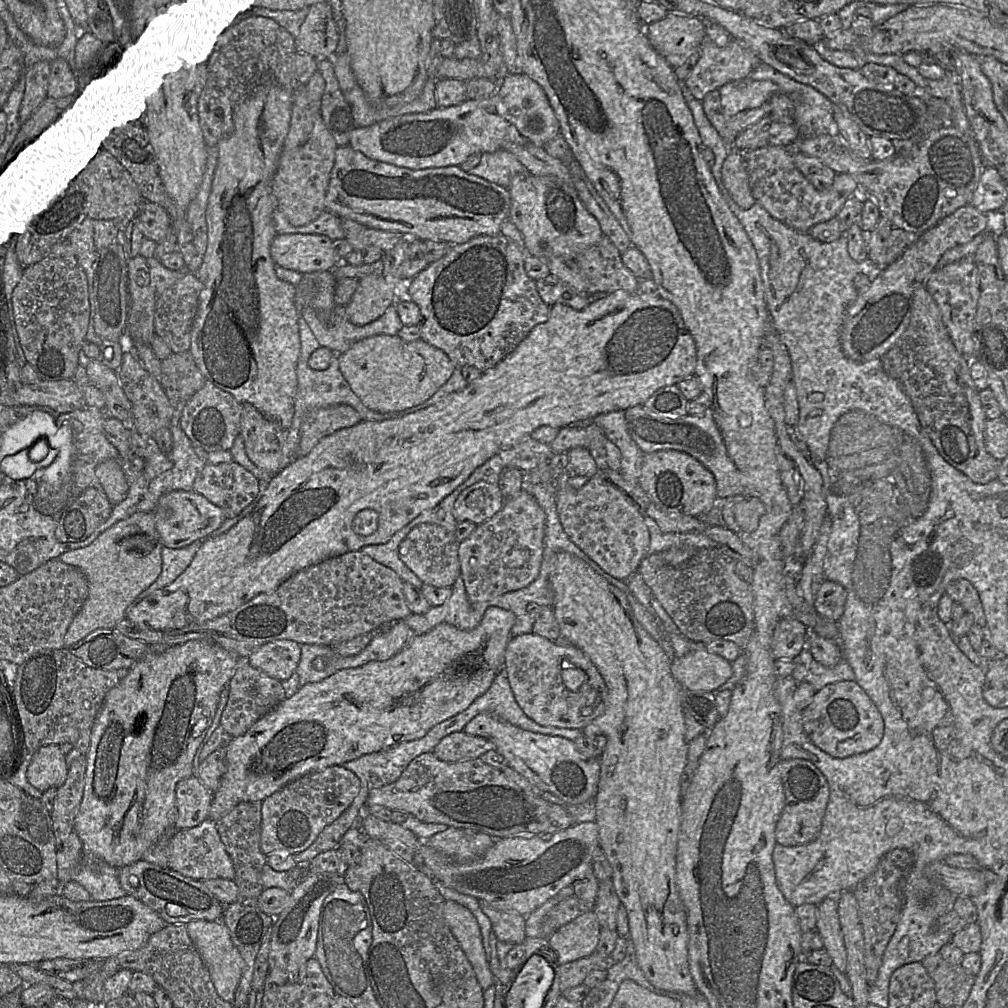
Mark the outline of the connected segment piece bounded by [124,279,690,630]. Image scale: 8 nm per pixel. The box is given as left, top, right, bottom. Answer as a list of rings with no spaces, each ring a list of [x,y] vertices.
[[[642,280],[638,281],[638,291],[634,294],[630,294],[624,291],[617,291],[612,293],[592,293],[592,295],[588,295],[586,297],[586,302],[584,302],[584,307],[581,309],[574,309],[572,307],[563,305],[563,304],[554,304],[551,306],[550,314],[548,318],[536,325],[529,334],[519,343],[519,345],[515,348],[513,352],[508,354],[505,358],[503,358],[500,362],[495,364],[493,367],[481,371],[474,366],[468,365],[464,363],[464,357],[461,356],[461,342],[466,342],[468,347],[468,336],[435,336],[435,333],[438,331],[437,329],[426,329],[418,330],[417,327],[404,327],[401,326],[399,332],[394,335],[376,335],[369,338],[365,338],[359,341],[354,342],[346,351],[339,353],[339,365],[340,371],[343,374],[344,378],[350,385],[352,391],[356,394],[356,396],[360,399],[366,407],[389,407],[389,406],[402,406],[403,411],[407,411],[404,415],[389,415],[389,416],[374,416],[374,412],[370,411],[365,408],[359,408],[353,410],[352,407],[349,406],[347,403],[337,404],[331,407],[324,407],[318,406],[314,409],[310,410],[305,414],[305,416],[301,419],[299,425],[299,435],[296,434],[296,430],[294,429],[293,420],[291,426],[288,429],[290,431],[290,448],[295,449],[296,451],[296,458],[290,462],[287,466],[282,468],[276,474],[272,476],[263,476],[259,479],[259,494],[258,496],[247,506],[243,509],[243,511],[239,515],[227,515],[225,514],[222,516],[221,520],[215,525],[222,523],[222,526],[218,527],[218,534],[205,534],[196,540],[188,543],[184,547],[181,548],[162,548],[162,567],[160,574],[156,578],[156,580],[147,587],[142,593],[140,593],[135,601],[130,605],[124,617],[130,621],[130,623],[136,623],[139,625],[143,625],[145,627],[151,627],[154,630],[181,630],[193,623],[219,623],[220,618],[228,615],[229,612],[239,608],[245,602],[249,601],[253,597],[264,593],[270,592],[275,589],[286,577],[291,575],[292,573],[306,568],[308,566],[320,563],[329,558],[333,558],[336,556],[340,556],[347,552],[353,551],[361,551],[363,547],[373,544],[381,544],[387,542],[390,537],[399,529],[406,526],[409,522],[411,522],[414,518],[420,515],[422,512],[435,508],[447,495],[449,495],[457,486],[463,483],[470,474],[474,471],[474,469],[488,460],[490,457],[495,455],[499,452],[504,452],[510,448],[513,448],[517,445],[521,440],[525,437],[530,436],[536,429],[541,427],[552,427],[552,428],[561,428],[561,427],[589,427],[590,425],[595,423],[595,419],[601,415],[606,414],[609,412],[617,411],[617,410],[625,410],[636,405],[644,404],[652,394],[657,391],[658,389],[666,386],[670,386],[672,384],[676,384],[679,380],[682,380],[685,376],[690,375],[688,373],[688,359],[689,359],[689,336],[686,330],[686,327],[678,314],[678,311],[675,306],[673,306],[669,301],[660,297],[657,292],[656,285],[654,281],[651,280]]]

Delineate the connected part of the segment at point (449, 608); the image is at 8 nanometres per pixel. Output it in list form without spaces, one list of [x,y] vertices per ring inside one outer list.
[[[459,575],[451,587],[450,597],[442,605],[430,606],[426,612],[410,614],[401,621],[405,622],[413,634],[427,632],[439,622],[448,622],[459,629],[471,630],[480,622],[487,608],[488,601],[471,603],[463,579]]]

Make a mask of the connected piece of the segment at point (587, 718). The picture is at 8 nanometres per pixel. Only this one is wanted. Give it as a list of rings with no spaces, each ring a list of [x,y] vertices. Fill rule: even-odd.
[[[534,633],[513,636],[506,648],[502,671],[508,678],[517,704],[528,718],[541,726],[582,731],[606,709],[607,690],[603,677],[584,652],[568,643],[550,641]]]

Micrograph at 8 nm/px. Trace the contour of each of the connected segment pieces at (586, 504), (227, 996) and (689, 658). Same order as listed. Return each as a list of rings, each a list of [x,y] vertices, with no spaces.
[[[602,472],[578,489],[568,484],[568,474],[555,481],[557,513],[569,539],[611,577],[625,581],[636,573],[650,553],[651,535],[640,510],[629,495],[613,485]]]
[[[191,921],[186,926],[186,931],[208,971],[217,995],[223,1001],[233,1005],[243,973],[244,962],[232,944],[227,927],[223,921]]]
[[[691,643],[689,652],[672,661],[671,672],[674,678],[681,683],[683,690],[712,692],[716,696],[718,693],[716,690],[733,675],[733,667],[732,663],[708,651],[704,645]]]

